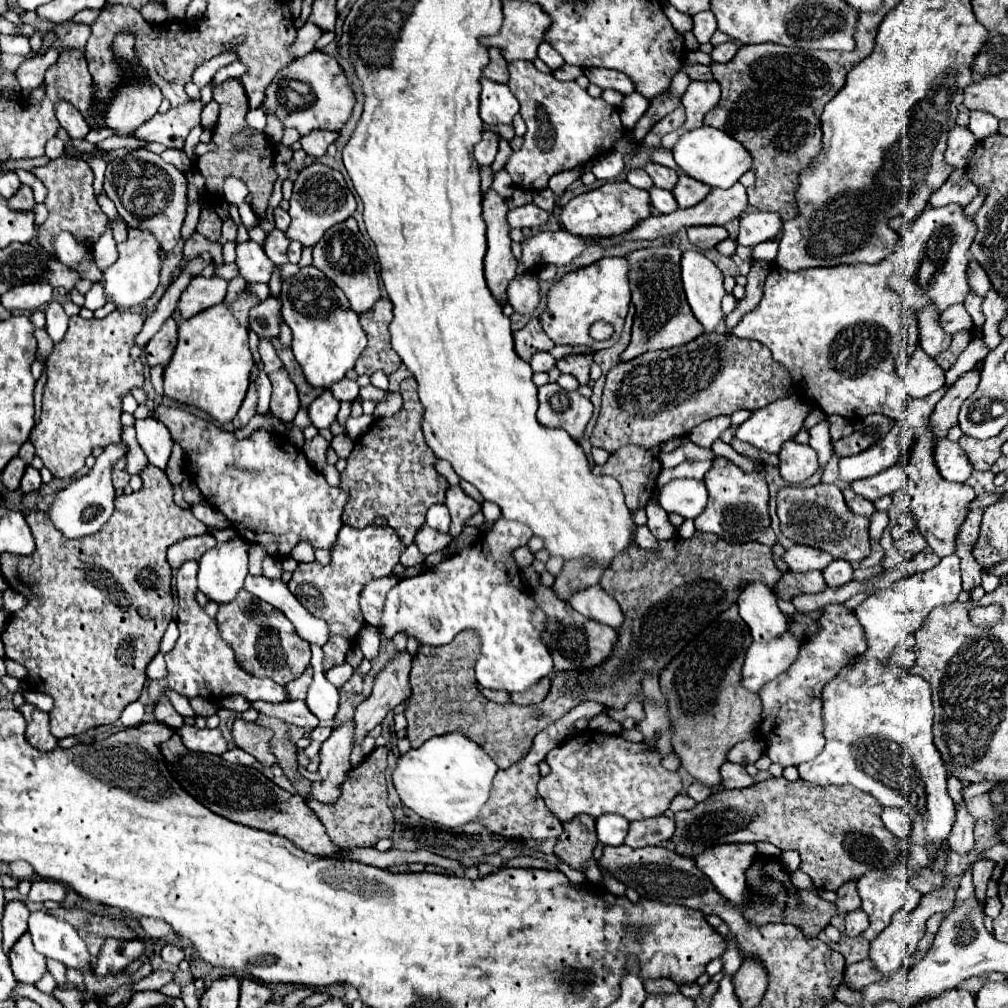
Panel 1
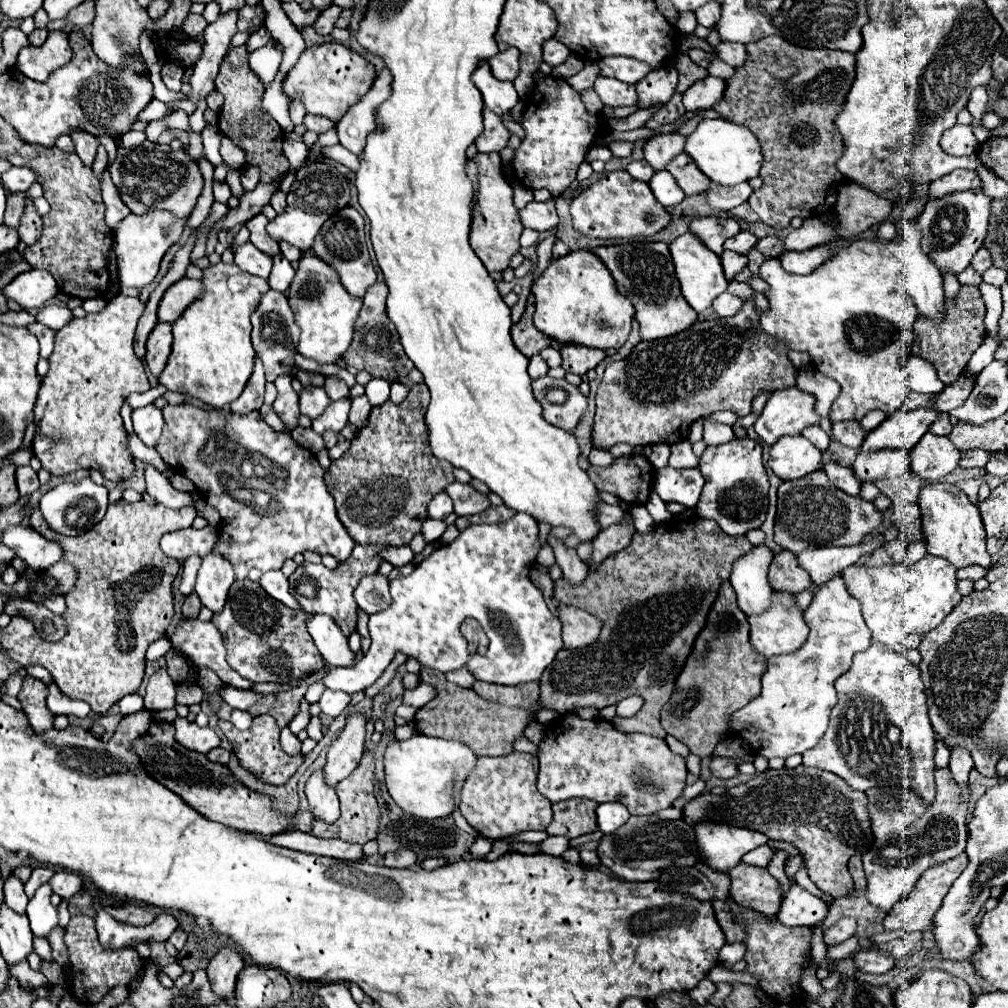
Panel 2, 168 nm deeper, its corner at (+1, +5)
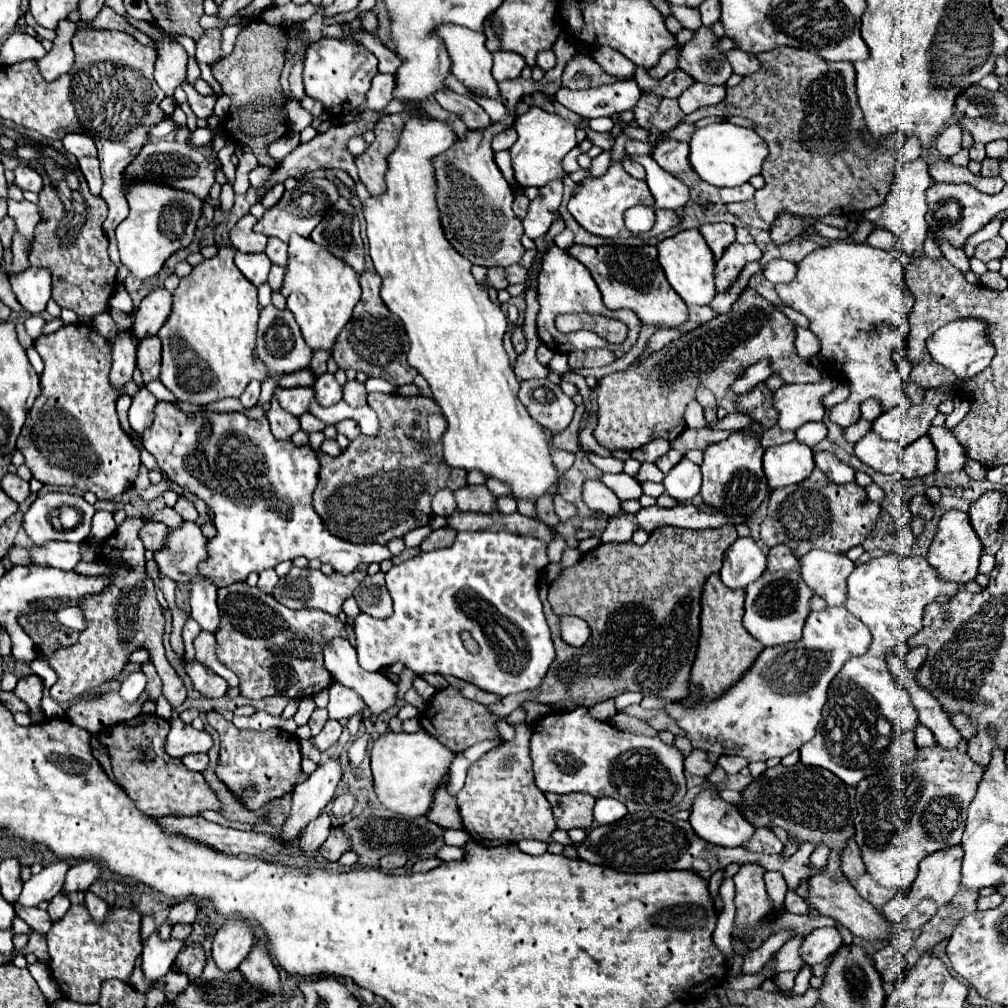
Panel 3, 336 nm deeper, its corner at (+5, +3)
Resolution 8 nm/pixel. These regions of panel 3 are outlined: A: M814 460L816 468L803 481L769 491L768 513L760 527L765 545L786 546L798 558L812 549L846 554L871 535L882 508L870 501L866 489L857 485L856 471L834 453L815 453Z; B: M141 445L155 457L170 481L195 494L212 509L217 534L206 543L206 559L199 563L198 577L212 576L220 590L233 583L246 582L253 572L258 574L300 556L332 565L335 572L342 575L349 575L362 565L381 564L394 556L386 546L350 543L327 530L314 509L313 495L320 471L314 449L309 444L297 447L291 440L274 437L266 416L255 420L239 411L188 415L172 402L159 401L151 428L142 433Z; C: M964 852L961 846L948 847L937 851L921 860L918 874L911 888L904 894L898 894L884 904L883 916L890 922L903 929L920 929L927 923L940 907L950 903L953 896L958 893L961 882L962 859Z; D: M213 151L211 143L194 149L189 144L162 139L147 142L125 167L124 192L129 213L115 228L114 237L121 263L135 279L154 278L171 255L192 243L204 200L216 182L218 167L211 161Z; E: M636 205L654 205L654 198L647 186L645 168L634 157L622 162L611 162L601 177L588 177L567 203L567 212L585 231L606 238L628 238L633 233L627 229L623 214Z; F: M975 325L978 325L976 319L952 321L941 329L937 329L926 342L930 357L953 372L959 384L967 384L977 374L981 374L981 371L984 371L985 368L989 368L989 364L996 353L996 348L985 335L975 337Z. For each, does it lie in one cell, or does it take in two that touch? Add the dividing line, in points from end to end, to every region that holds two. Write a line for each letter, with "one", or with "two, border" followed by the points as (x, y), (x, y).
A: two, border (816, 468), (831, 482), (836, 484), (854, 481)
B: one
C: one
D: two, border (125, 185), (142, 181), (156, 182), (186, 193), (192, 193), (203, 200)
E: two, border (622, 162), (621, 166), (631, 176), (645, 180)
F: one

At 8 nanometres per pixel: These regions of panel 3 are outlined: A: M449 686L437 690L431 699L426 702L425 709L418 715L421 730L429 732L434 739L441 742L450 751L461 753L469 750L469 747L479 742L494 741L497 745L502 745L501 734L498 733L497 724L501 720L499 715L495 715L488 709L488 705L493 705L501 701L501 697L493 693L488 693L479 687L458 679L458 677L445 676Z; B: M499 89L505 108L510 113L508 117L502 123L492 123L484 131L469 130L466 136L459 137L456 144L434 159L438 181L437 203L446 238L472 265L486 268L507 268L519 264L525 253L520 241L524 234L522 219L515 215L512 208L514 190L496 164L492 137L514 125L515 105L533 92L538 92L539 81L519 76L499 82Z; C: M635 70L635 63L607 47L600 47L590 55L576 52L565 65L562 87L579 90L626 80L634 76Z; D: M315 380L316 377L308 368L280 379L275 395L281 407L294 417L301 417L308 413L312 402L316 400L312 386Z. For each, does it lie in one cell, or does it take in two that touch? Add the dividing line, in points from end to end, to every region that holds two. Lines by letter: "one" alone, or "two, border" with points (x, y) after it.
A: two, border (449, 686), (455, 687), (466, 697), (476, 702), (481, 702), (486, 706)
B: one
C: two, border (591, 54), (591, 57), (602, 70), (619, 80)
D: two, border (312, 386), (295, 386), (279, 388)

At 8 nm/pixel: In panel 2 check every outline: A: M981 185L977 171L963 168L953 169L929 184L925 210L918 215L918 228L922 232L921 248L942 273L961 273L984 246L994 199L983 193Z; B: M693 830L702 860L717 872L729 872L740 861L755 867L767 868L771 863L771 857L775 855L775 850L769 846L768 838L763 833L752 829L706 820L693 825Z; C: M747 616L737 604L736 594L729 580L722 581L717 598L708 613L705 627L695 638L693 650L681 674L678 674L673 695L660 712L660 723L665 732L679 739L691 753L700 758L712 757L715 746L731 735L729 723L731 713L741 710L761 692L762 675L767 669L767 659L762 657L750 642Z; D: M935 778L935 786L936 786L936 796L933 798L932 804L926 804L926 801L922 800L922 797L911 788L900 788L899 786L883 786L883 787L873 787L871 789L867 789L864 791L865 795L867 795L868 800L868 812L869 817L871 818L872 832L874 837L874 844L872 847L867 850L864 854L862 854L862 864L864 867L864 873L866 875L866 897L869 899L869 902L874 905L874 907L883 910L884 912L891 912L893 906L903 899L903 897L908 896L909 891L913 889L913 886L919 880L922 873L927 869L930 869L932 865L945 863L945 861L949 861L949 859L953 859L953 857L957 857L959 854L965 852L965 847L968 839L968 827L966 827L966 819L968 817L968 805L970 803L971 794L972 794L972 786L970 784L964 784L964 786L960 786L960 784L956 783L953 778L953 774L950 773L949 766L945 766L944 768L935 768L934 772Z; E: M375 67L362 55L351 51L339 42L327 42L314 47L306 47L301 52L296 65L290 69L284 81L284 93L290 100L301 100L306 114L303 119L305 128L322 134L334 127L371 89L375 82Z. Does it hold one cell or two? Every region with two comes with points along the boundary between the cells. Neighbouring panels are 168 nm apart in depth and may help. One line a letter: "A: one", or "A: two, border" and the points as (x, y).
A: two, border (980, 188), (957, 190), (946, 195), (927, 198)
B: two, border (768, 844), (765, 843), (749, 850), (741, 860)
C: one
D: one
E: two, border (306, 113), (310, 112), (313, 115), (325, 116), (334, 123)

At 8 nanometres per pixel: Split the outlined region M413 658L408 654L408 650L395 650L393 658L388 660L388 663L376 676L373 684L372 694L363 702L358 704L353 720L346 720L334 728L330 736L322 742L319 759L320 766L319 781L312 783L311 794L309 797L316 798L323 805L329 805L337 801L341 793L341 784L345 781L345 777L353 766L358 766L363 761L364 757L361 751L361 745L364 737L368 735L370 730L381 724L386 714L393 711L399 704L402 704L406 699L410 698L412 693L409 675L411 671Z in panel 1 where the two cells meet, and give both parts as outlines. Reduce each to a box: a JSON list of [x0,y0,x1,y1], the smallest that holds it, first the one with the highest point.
[[350,650,413,766],[309,720,355,805]]

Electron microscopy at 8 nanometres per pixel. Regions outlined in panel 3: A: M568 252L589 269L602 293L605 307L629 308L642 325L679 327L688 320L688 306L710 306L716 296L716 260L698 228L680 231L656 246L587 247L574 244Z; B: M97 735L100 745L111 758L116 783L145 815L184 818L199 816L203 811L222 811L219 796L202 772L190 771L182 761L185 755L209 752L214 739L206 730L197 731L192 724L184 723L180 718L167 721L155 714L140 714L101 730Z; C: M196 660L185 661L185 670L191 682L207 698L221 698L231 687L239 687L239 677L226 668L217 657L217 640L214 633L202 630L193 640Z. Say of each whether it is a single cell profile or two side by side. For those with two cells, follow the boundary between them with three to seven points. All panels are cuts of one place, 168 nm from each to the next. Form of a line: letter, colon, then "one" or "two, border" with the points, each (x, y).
A: two, border (656, 246), (657, 260), (666, 280), (687, 306)
B: two, border (168, 721), (169, 730), (166, 734), (164, 750), (171, 756), (181, 758)
C: two, border (196, 661), (218, 674), (229, 687)

